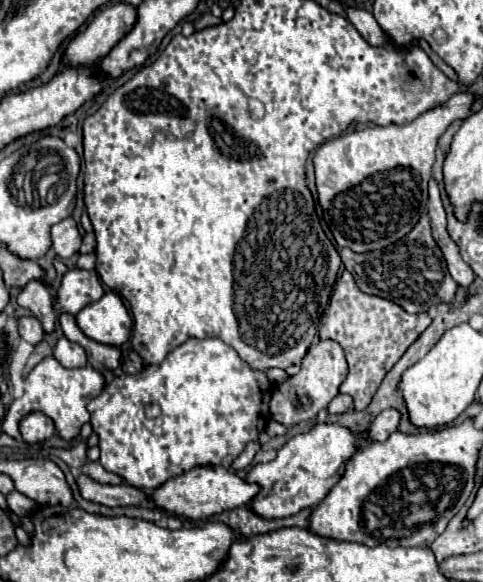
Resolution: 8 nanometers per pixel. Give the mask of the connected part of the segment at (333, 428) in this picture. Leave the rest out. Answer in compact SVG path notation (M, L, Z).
M318 424L310 432L288 440L274 460L250 468L246 482L260 486L260 492L248 504L250 510L260 518L272 520L298 514L300 510L322 502L328 490L340 480L348 458L356 452L354 440L354 434L338 424Z

